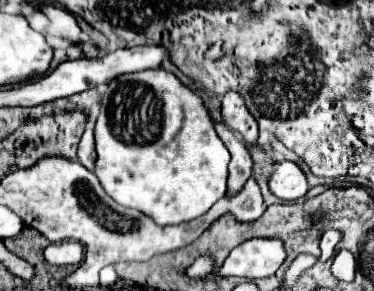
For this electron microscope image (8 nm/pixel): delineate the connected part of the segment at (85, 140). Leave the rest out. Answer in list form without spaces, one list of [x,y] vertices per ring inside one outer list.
[[[89,125],[81,137],[81,143],[79,143],[79,151],[77,151],[77,159],[81,165],[85,165],[89,171],[93,171],[95,167],[95,141],[93,141],[93,127]]]

